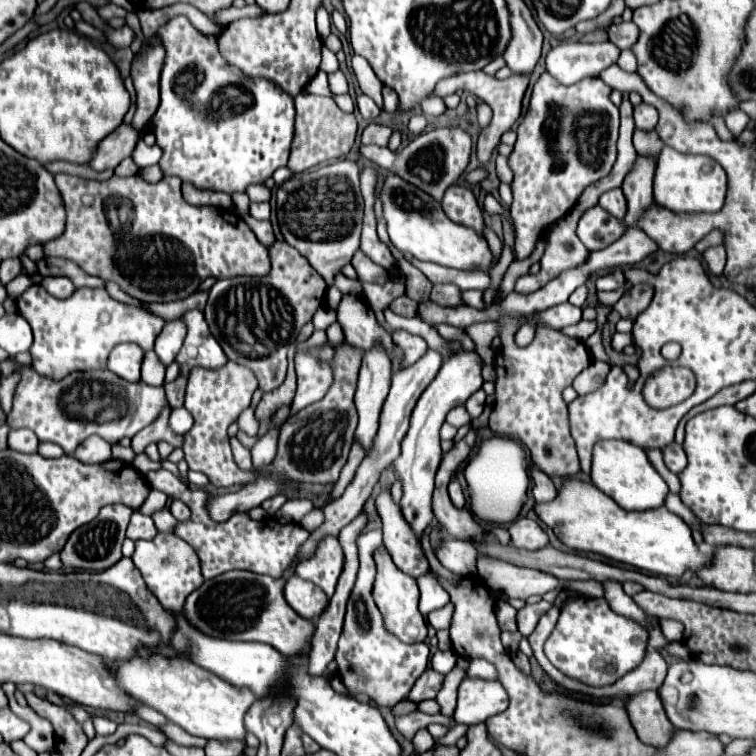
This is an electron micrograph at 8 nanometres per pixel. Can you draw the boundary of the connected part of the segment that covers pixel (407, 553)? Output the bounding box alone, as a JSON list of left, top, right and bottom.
[376,493,430,579]

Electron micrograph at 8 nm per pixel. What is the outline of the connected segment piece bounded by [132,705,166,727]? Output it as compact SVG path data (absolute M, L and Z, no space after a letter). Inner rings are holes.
M142 705L142 707L134 707L136 711L132 711L134 715L138 715L140 719L144 719L146 723L150 723L150 725L154 725L154 727L160 727L160 725L164 725L166 723L166 719L164 719L164 715L162 713L158 713L158 711L154 711L152 707L148 707L148 705Z

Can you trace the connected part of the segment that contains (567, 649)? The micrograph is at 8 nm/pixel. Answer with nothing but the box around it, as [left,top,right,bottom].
[544,597,648,687]

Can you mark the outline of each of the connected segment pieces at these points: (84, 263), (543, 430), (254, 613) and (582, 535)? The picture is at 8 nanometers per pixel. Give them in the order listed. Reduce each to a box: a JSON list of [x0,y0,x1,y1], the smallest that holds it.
[[44,173,270,301],[490,315,590,477],[184,565,314,657],[534,479,710,577]]

